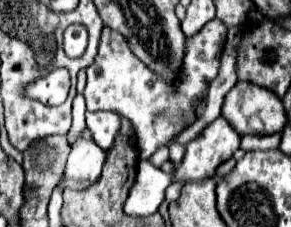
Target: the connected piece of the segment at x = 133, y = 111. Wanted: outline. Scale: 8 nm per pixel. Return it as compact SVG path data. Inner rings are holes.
M214 18L208 22L196 36L186 40L186 58L182 66L182 80L172 86L162 78L154 76L130 50L122 34L104 28L100 48L94 64L86 70L87 82L84 89L86 109L90 112L113 111L126 116L136 130L140 158L148 158L158 146L166 144L180 130L190 126L196 120L192 110L192 100L196 96L206 96L208 82L218 74L220 66L220 42L226 36L224 24Z

